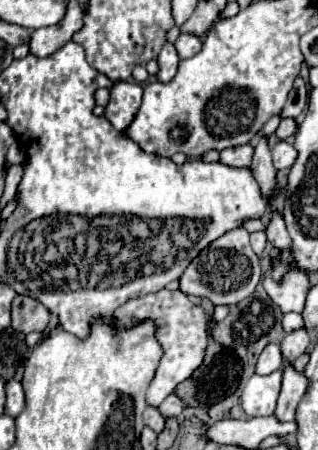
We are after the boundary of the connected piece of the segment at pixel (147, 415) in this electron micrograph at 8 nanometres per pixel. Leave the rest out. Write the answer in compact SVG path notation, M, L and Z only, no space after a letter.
M148 406L146 410L144 410L144 422L146 422L146 426L150 426L156 434L160 434L162 430L164 430L164 418L162 418L162 414L158 412L158 408L152 408L152 406Z

